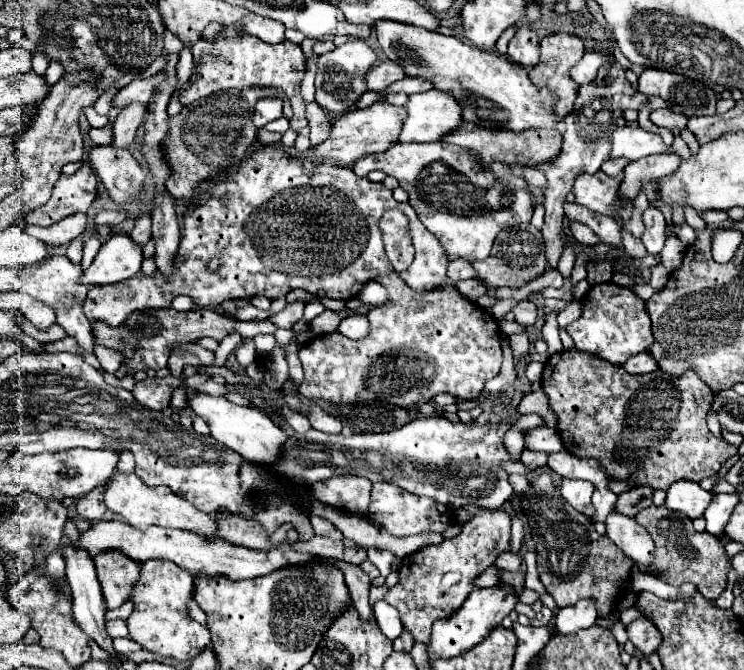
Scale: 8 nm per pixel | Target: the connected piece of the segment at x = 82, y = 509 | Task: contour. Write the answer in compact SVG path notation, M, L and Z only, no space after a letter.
M98 486L90 494L86 494L86 498L80 498L78 504L76 504L76 510L88 522L100 520L104 516L104 512L106 512L106 506L102 502L102 488Z

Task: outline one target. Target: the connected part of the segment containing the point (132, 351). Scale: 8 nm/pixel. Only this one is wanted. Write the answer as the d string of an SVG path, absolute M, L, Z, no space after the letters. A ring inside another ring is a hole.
M162 308L162 310L142 310L132 312L126 322L120 326L108 326L106 322L94 322L94 336L98 336L98 344L120 350L126 356L126 364L132 370L148 370L148 368L164 368L168 364L170 356L170 344L176 342L196 342L204 336L210 336L214 340L222 340L232 330L238 330L244 338L254 338L256 334L274 334L274 324L270 320L256 320L256 322L240 322L232 320L226 314L218 314L208 308L190 310L190 312L176 312L174 308ZM126 340L132 340L134 346L126 344Z

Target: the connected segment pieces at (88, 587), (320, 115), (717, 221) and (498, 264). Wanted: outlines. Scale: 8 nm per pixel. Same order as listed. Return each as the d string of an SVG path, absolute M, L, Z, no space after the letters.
M66 550L64 554L66 560L66 582L70 586L70 594L72 594L72 604L74 604L74 620L78 622L78 626L82 626L82 630L86 630L86 634L90 634L90 638L106 652L116 654L112 648L112 638L106 634L104 630L104 614L106 614L106 600L96 576L96 568L94 568L94 560L90 554L82 552L82 550Z
M312 102L312 104L306 106L306 118L308 118L310 130L312 130L312 132L310 132L310 142L312 142L312 146L324 142L324 140L328 138L328 134L330 134L332 118L330 118L316 102Z
M708 210L702 214L702 218L706 220L706 224L712 224L712 226L720 226L722 222L728 220L728 214L722 212L722 210Z
M522 224L522 226L512 226L512 230L502 230L496 236L492 254L484 260L476 260L472 262L472 268L478 272L478 280L492 288L498 286L524 286L530 280L538 278L544 274L546 270L546 252L544 252L544 240L542 240L542 232L538 228L534 228L532 224Z

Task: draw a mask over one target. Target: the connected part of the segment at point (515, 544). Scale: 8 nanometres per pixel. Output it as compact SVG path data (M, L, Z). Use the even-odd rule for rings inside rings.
M516 514L512 518L512 548L510 548L510 552L518 554L522 548L522 540L524 540L524 524L522 524L520 516Z

